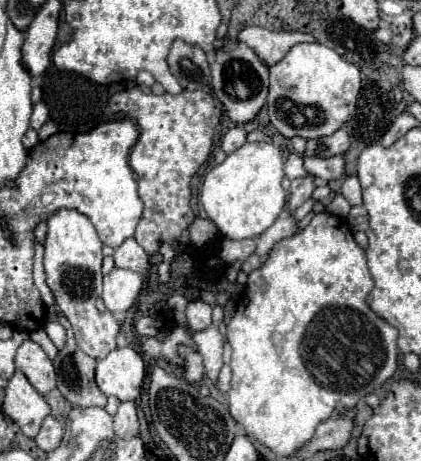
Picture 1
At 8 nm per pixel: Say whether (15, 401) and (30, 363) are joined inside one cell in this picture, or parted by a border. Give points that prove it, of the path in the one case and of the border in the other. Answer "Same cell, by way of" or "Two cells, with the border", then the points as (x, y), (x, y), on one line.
Two cells, with the border (15, 369), (22, 370), (30, 384), (40, 394), (44, 395)

